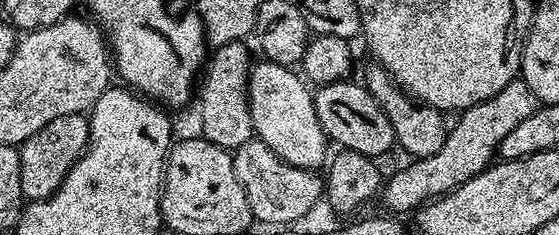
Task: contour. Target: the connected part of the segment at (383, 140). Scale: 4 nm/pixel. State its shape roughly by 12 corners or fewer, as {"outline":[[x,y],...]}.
{"outline":[[360,82],[323,83],[325,138],[370,157],[394,150],[387,113]]}

